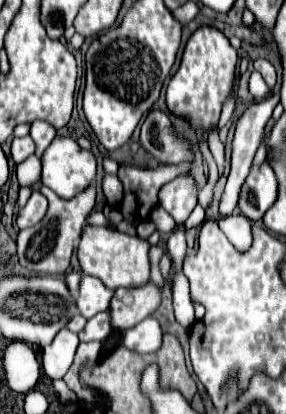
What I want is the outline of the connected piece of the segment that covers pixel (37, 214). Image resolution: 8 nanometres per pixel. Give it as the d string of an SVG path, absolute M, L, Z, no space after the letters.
M33 191L27 205L17 215L17 227L19 229L33 227L45 217L45 213L47 213L47 199L39 191Z

